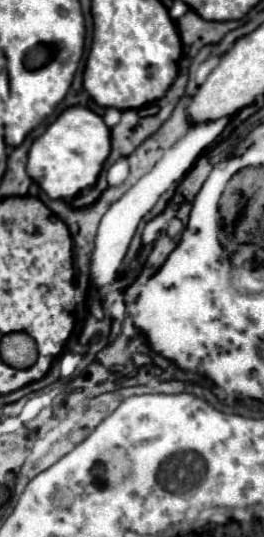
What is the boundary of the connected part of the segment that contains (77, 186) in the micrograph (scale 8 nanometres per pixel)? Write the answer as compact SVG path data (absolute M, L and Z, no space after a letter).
M84 106L66 108L48 130L34 140L28 152L28 176L52 198L72 198L92 186L110 154L110 128L104 120Z

